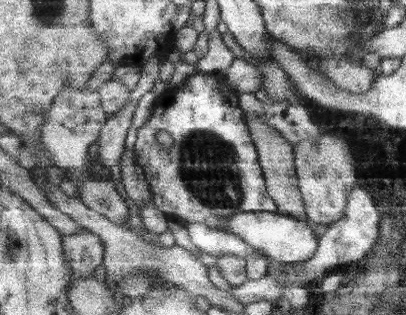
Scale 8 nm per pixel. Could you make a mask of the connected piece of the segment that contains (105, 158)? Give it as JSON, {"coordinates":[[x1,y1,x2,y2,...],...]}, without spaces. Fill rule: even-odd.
{"coordinates":[[128,102,118,113,107,118,97,142,99,145,97,155,102,165,106,167,121,165,126,149,126,137,134,113,136,113,136,105]]}

